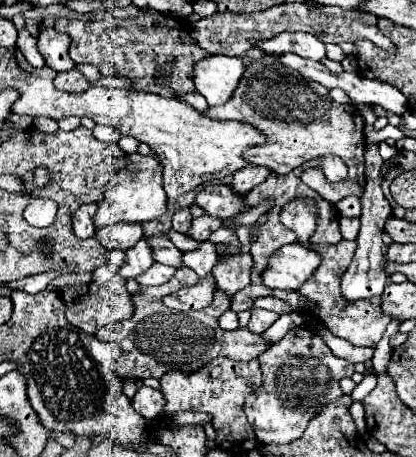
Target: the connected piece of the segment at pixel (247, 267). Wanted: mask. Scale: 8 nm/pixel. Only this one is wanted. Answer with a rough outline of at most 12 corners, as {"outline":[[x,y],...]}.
{"outline":[[251,255],[219,257],[213,277],[233,297],[251,283]]}

